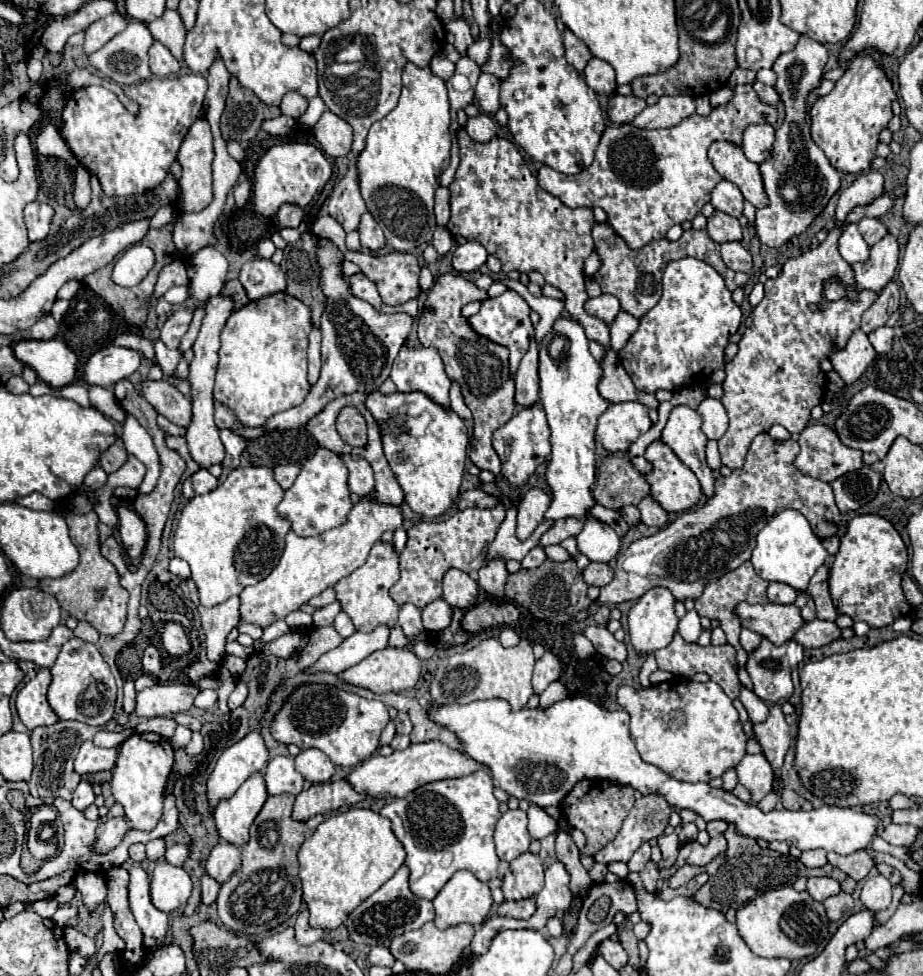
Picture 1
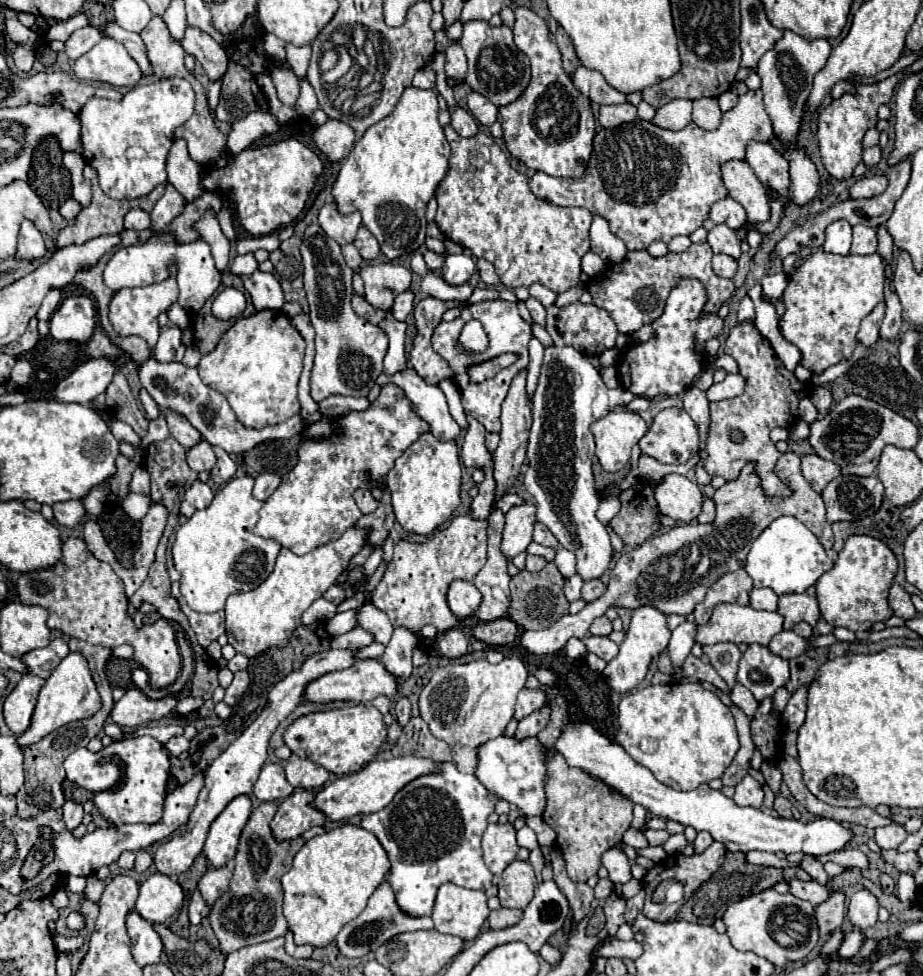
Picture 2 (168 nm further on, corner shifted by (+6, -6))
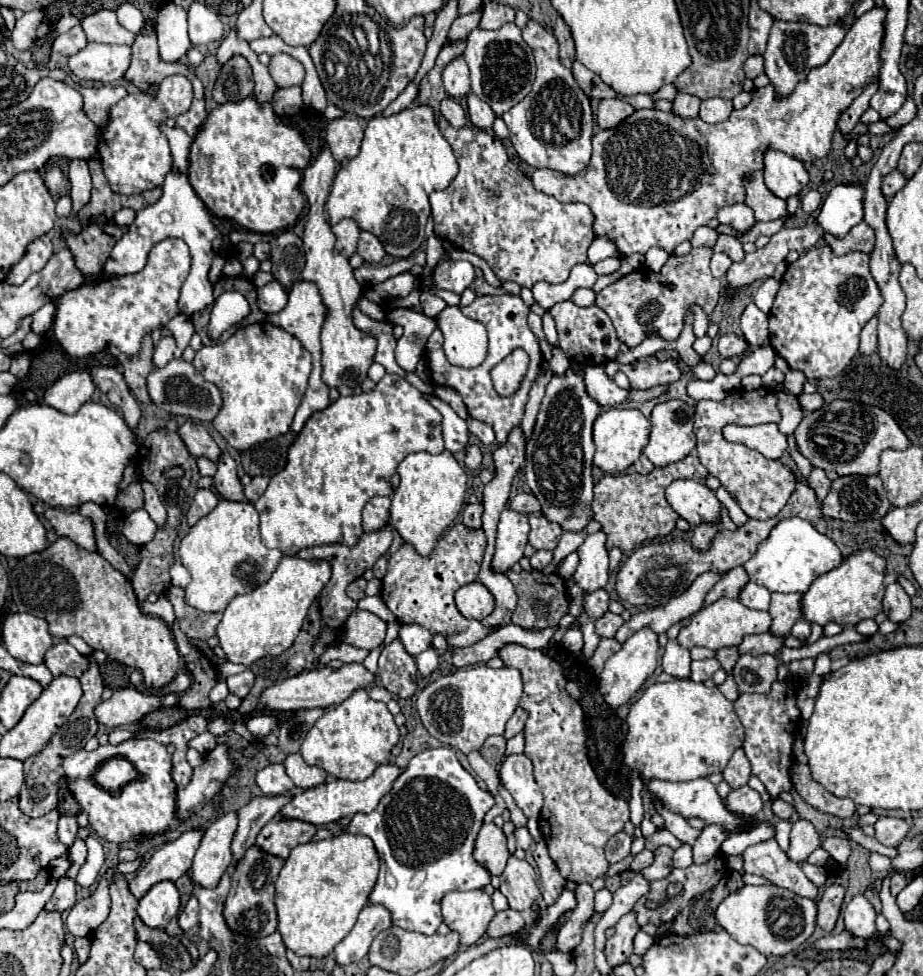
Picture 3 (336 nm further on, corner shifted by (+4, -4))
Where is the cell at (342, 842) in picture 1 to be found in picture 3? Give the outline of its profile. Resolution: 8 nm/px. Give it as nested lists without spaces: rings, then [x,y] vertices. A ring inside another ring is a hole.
[[[341,834],[295,846],[275,882],[277,932],[297,956],[325,958],[351,932],[377,882],[379,856],[367,836]]]

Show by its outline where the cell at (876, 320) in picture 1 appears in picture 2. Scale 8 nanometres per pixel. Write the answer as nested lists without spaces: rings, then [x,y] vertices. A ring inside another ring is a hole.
[[[879,302],[861,322],[861,328],[857,332],[859,342],[863,342],[865,346],[875,346],[875,342],[879,340],[879,326],[883,322],[883,314],[885,314],[885,306],[883,302]]]

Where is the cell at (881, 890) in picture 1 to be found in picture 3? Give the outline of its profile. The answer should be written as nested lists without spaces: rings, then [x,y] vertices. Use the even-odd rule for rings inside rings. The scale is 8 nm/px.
[[[863,894],[855,896],[845,906],[843,918],[845,918],[845,928],[853,936],[859,936],[859,938],[875,936],[875,910]]]

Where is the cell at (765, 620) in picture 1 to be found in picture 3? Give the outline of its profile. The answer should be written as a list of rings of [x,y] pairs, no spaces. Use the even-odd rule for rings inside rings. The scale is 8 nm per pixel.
[[[721,598],[721,600],[717,600],[709,606],[703,606],[699,612],[695,612],[691,616],[689,624],[679,630],[677,640],[687,650],[691,650],[693,646],[705,646],[709,650],[719,650],[719,648],[725,648],[725,646],[739,646],[745,634],[769,632],[769,626],[771,626],[769,612],[751,610],[751,608],[745,608],[739,600]]]

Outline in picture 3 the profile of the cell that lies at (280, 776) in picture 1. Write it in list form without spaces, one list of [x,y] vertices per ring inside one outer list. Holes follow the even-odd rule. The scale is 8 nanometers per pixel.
[[[269,764],[263,770],[259,770],[257,772],[257,784],[259,784],[261,792],[267,794],[267,796],[285,794],[285,792],[295,788],[293,780],[285,774],[283,764]]]

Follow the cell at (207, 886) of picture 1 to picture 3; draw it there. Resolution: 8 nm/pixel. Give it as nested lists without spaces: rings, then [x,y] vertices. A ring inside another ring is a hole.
[[[191,896],[187,906],[183,908],[183,912],[179,914],[179,926],[181,926],[183,932],[187,932],[189,928],[197,926],[197,912],[199,912],[199,902],[197,902],[195,896]]]

